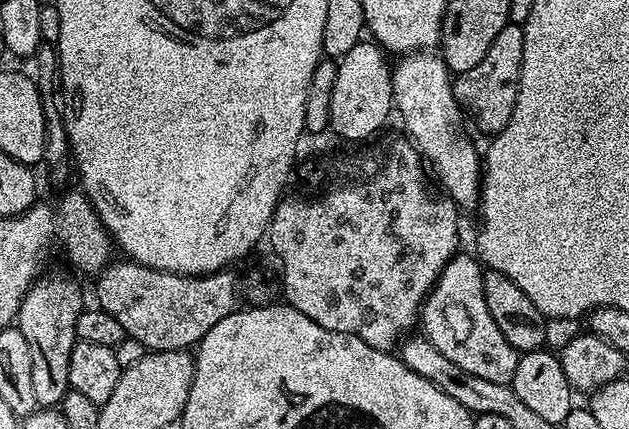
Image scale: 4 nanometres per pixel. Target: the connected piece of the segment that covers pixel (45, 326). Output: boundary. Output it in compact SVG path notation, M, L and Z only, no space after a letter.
M62 272L46 275L39 275L24 294L16 321L20 334L24 334L24 342L28 342L28 354L32 358L32 394L36 394L38 408L61 405L64 394L71 391L68 358L72 354L72 346L79 341L76 318L80 318L84 307L82 288L72 277Z

